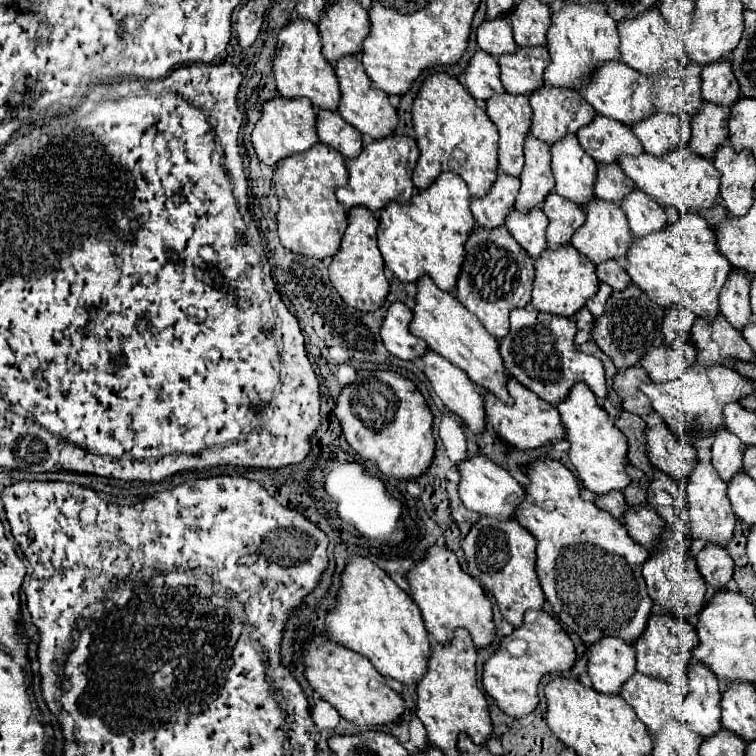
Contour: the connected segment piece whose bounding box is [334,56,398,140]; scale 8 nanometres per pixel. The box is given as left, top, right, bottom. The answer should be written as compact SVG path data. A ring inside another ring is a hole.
M344 56L334 64L334 72L336 72L338 84L340 84L340 92L342 92L340 106L338 106L340 116L348 124L352 124L356 130L360 130L362 136L366 136L370 140L390 136L398 124L396 108L390 104L388 94L380 94L380 90L376 90L372 86L372 80L366 76L366 72L362 68L362 62L356 56Z

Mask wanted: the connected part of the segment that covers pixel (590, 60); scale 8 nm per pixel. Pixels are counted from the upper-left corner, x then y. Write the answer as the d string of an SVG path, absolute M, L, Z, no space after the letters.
M566 2L560 10L552 12L552 24L546 34L550 64L544 70L544 80L552 86L578 88L582 78L600 62L618 58L618 30L602 2Z

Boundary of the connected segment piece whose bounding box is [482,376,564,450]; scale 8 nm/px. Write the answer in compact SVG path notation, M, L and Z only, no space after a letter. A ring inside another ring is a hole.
M508 376L506 388L508 388L510 396L514 398L512 406L498 400L490 390L482 390L486 420L490 422L494 432L504 442L508 442L508 444L512 444L520 450L532 450L532 448L538 448L542 444L548 444L552 438L564 438L564 428L562 428L562 422L560 422L560 414L558 414L554 404L542 402L542 398L536 398L536 394L532 394L532 390L528 390L526 386L520 386L520 382L516 382L516 378L512 378L512 376Z

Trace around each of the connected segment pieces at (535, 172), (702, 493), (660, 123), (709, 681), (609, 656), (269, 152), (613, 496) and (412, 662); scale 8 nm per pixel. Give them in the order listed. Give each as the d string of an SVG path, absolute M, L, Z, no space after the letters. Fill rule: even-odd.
M528 134L524 142L524 170L520 174L520 190L516 196L516 208L528 210L540 206L554 188L550 170L550 146L540 138Z
M696 460L686 488L688 488L688 512L690 512L692 538L696 538L696 540L700 538L700 540L724 546L732 538L734 524L736 524L736 516L734 516L734 512L730 508L730 500L726 496L724 480L716 474L716 470L710 462Z
M656 110L652 118L644 118L644 122L636 122L632 130L644 144L644 150L650 154L660 156L672 148L684 146L680 136L680 118L674 114Z
M702 662L688 664L688 694L676 708L676 718L702 738L720 730L720 682Z
M608 636L588 646L588 676L598 692L618 694L634 670L636 652L622 638Z
M276 96L276 98L264 102L262 112L260 112L260 120L256 122L256 126L252 130L252 146L258 154L258 158L266 166L276 166L278 160L298 154L298 152L304 152L316 142L318 142L316 114L314 114L312 104L306 98L298 100L298 98Z
M608 492L608 494L602 494L602 496L596 496L596 500L594 500L594 504L600 508L600 510L606 510L606 512L610 512L614 518L618 518L620 520L620 516L622 516L622 510L624 510L624 506L626 506L626 502L624 502L624 496L622 496L622 492Z
M360 554L348 556L346 568L340 574L340 582L342 582L342 586L336 596L336 606L332 610L328 610L328 614L326 614L326 628L328 628L330 638L334 642L366 656L382 676L392 676L394 680L398 680L406 686L416 684L424 676L426 664L430 658L430 640L428 640L428 632L424 628L416 602L380 566L376 566L372 560L368 560Z

